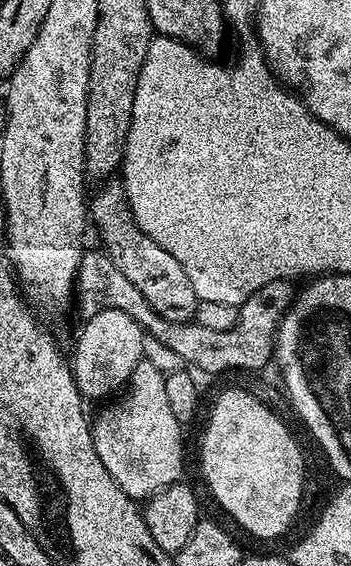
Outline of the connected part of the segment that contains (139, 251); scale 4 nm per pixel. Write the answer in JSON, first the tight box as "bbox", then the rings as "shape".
{"bbox":[89,181,200,323],"shape":[[[107,181],[95,196],[89,199],[89,219],[99,230],[103,238],[102,250],[111,258],[113,265],[121,269],[121,274],[129,281],[129,285],[137,285],[141,297],[149,301],[149,305],[165,321],[173,323],[190,323],[195,318],[195,310],[199,308],[200,299],[193,293],[193,281],[185,277],[185,269],[173,258],[173,253],[161,249],[153,237],[149,237],[135,224],[133,213],[127,204],[127,194],[122,182]]]}

